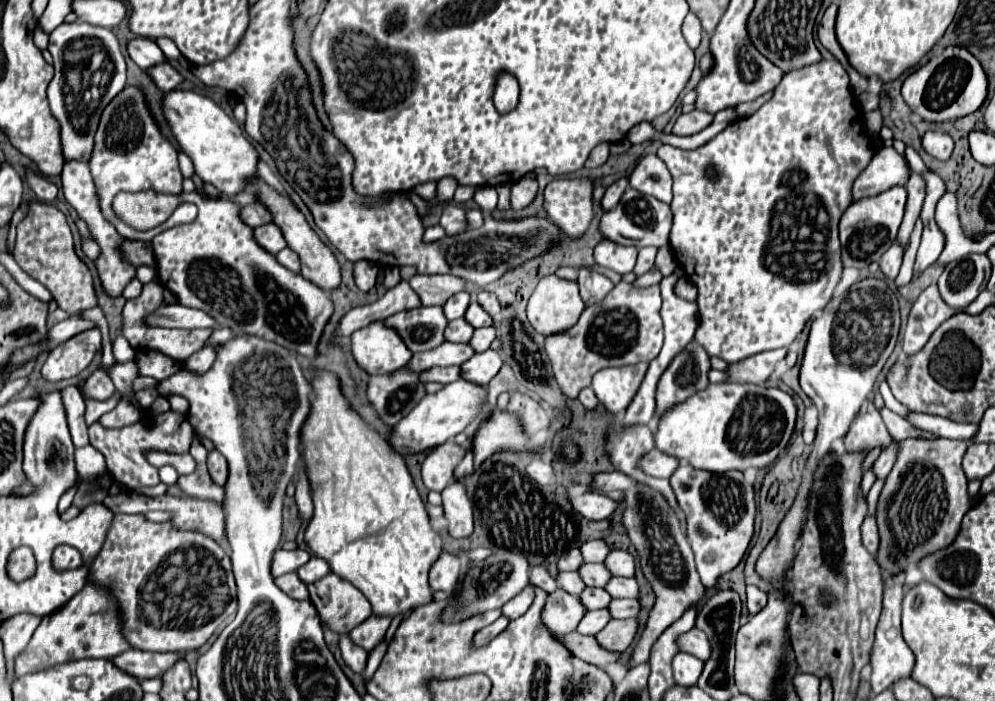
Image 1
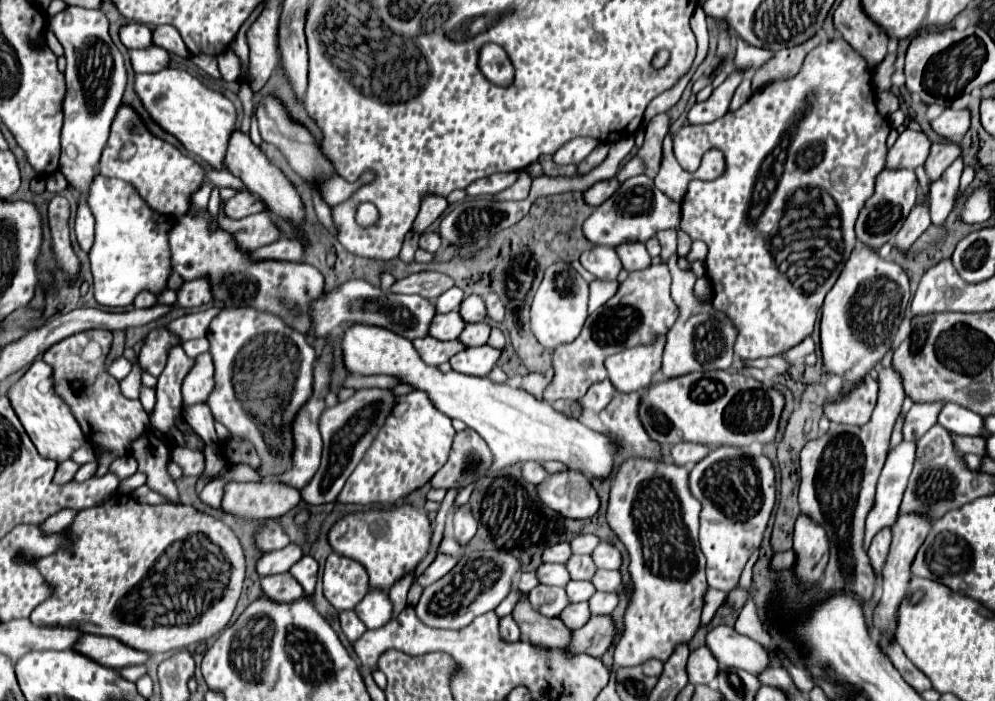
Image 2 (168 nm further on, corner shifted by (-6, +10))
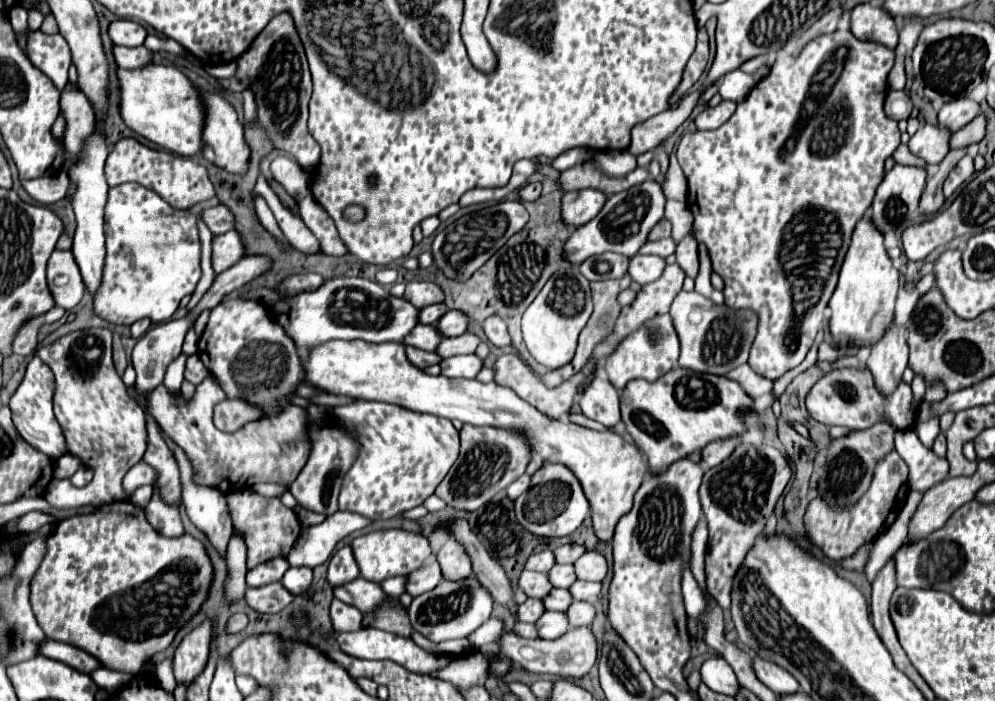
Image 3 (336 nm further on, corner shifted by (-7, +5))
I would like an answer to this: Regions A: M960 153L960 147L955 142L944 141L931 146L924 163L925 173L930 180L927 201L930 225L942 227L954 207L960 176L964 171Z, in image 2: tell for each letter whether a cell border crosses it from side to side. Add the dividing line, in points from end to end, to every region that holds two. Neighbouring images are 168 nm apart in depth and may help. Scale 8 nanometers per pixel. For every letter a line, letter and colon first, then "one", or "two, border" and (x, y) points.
A: two, border (959, 157), (944, 170), (930, 183)

